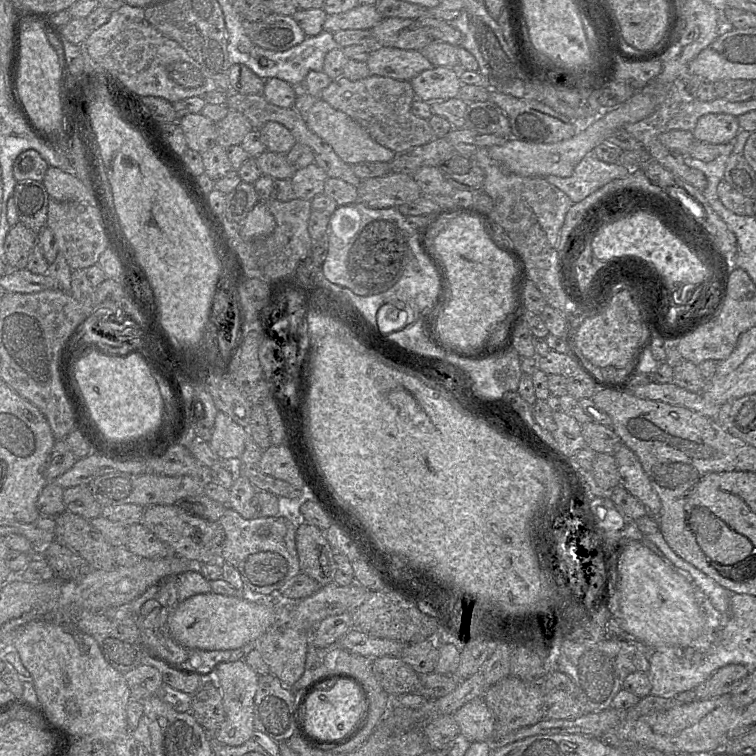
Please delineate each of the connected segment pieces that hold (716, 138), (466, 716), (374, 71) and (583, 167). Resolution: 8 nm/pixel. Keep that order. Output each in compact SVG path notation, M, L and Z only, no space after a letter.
M727 113L702 115L692 129L695 140L711 144L733 142L740 130L737 117Z
M483 698L467 702L453 717L459 733L470 742L487 742L495 737L495 720Z
M377 47L366 61L371 75L410 81L433 65L419 50Z
M588 153L574 168L570 177L549 175L545 179L563 191L572 203L577 203L608 182L627 175L628 169L624 166L605 163Z

